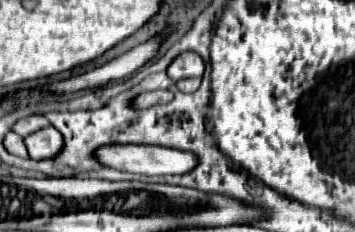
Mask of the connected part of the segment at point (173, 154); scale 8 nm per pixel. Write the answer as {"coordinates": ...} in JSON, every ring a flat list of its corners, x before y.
{"coordinates":[[108,145,100,147,96,157,106,167,142,175,184,175,198,165,192,151,154,145]]}

